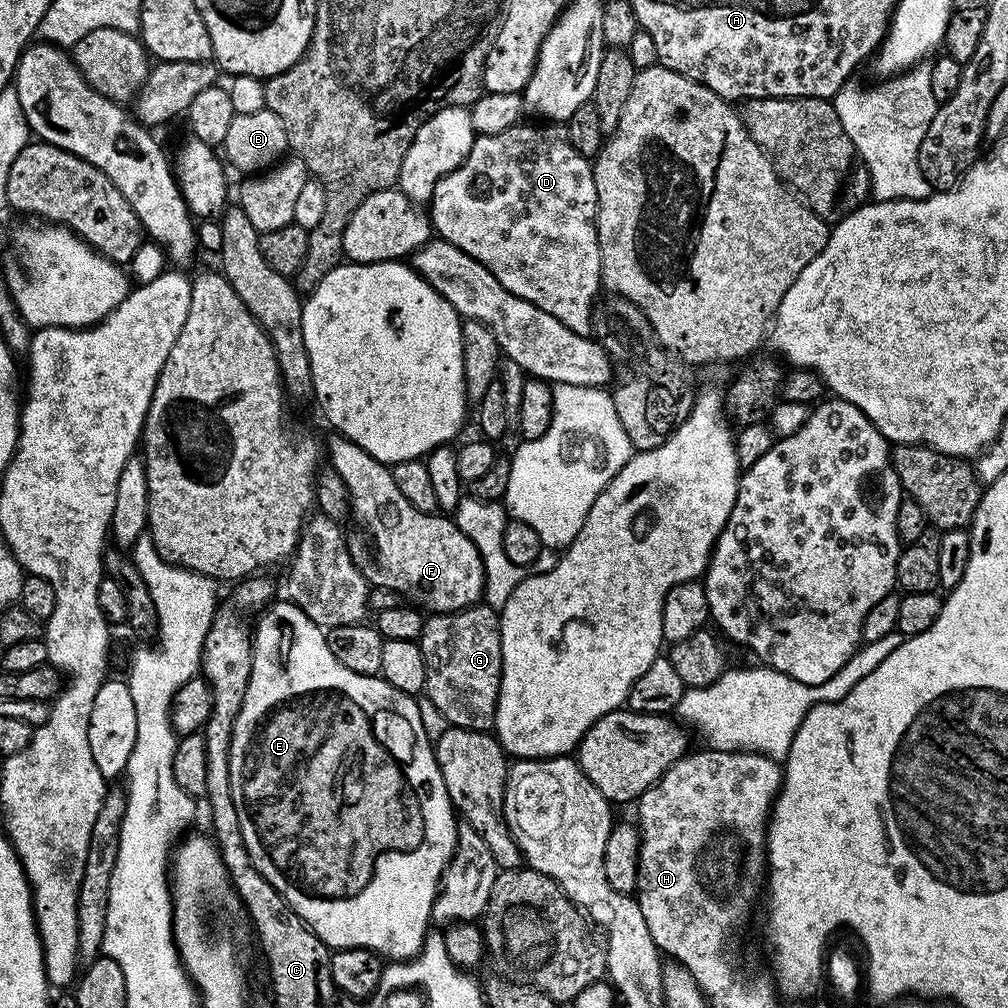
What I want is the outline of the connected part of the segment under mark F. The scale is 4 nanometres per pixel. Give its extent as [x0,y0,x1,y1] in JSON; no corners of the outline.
[326,434,484,614]

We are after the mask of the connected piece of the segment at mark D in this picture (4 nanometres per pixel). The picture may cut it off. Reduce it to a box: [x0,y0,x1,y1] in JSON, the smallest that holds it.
[430,122,602,336]

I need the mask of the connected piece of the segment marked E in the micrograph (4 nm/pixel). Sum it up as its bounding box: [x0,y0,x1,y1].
[230,602,458,962]

